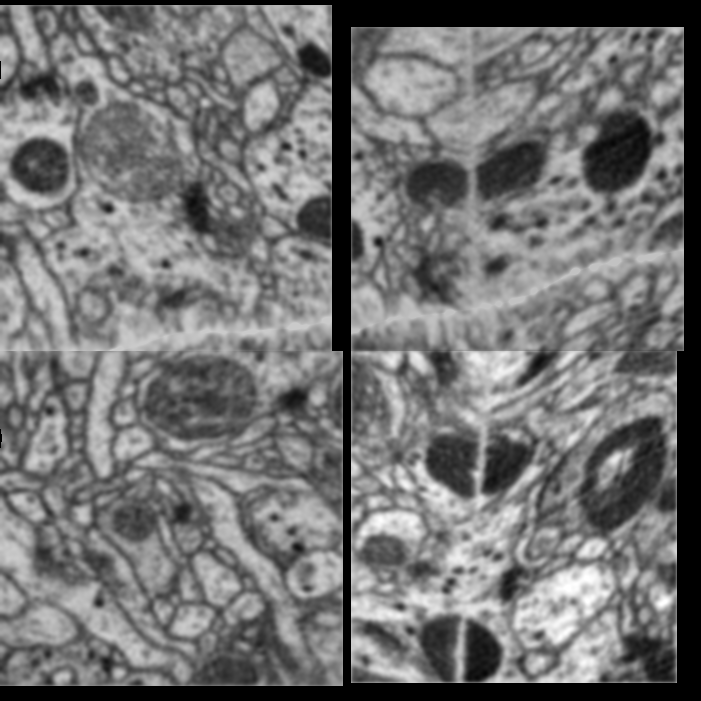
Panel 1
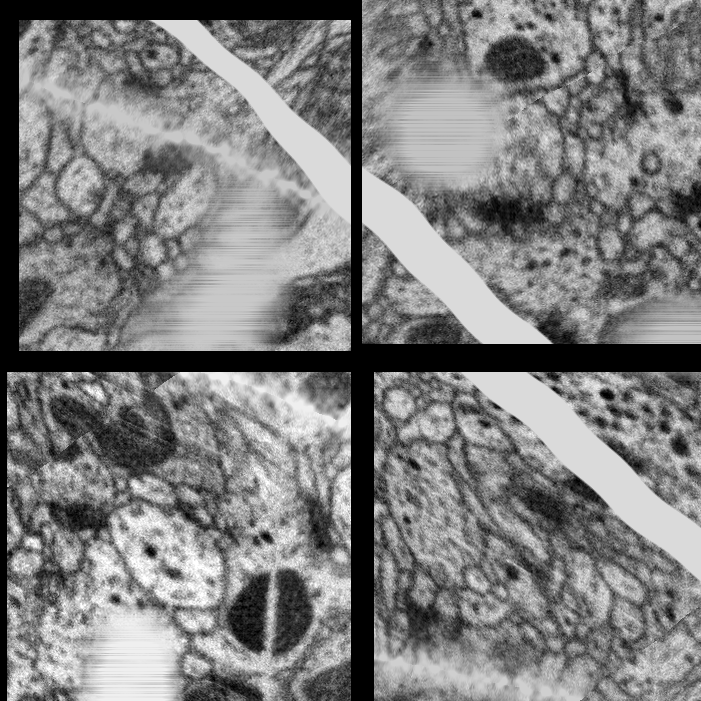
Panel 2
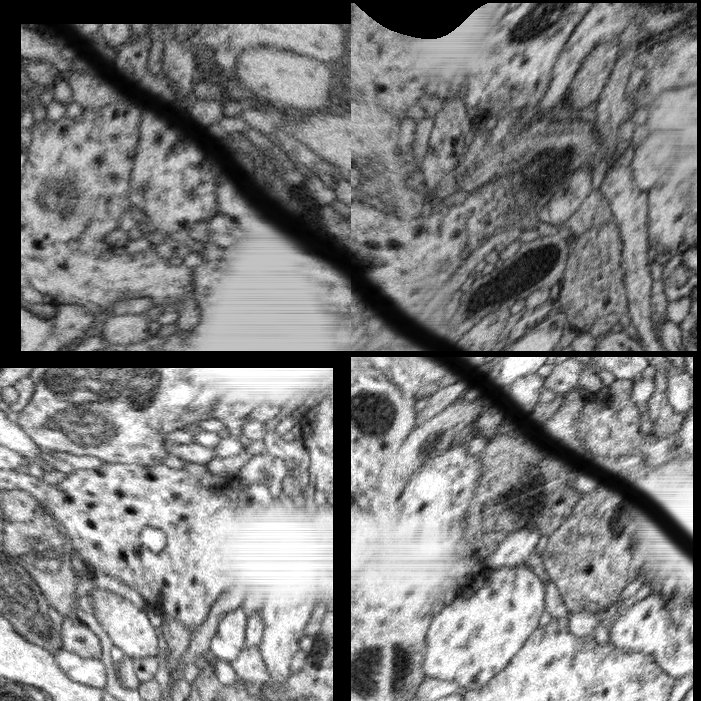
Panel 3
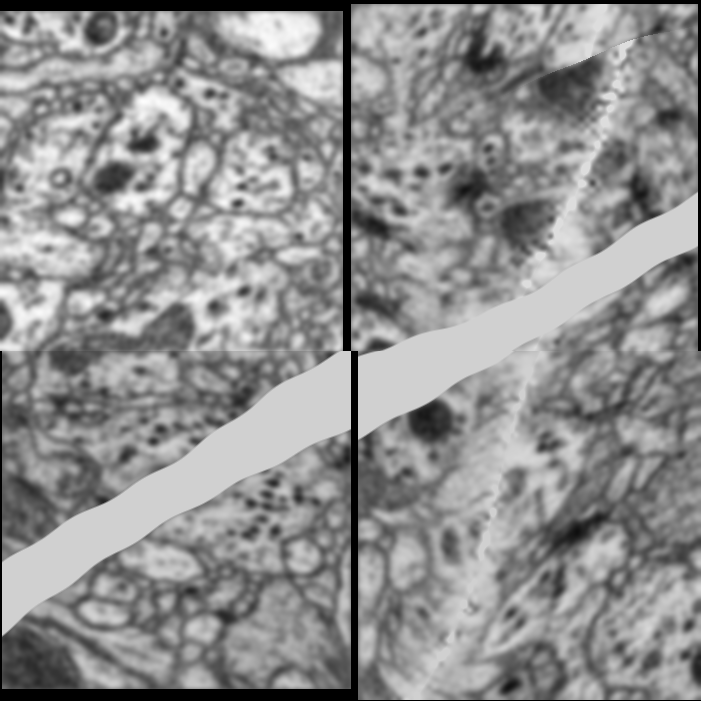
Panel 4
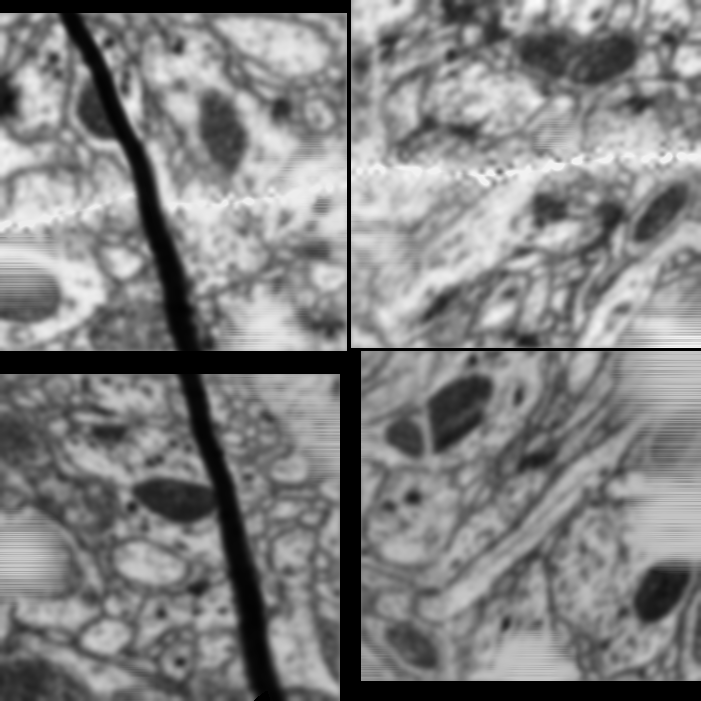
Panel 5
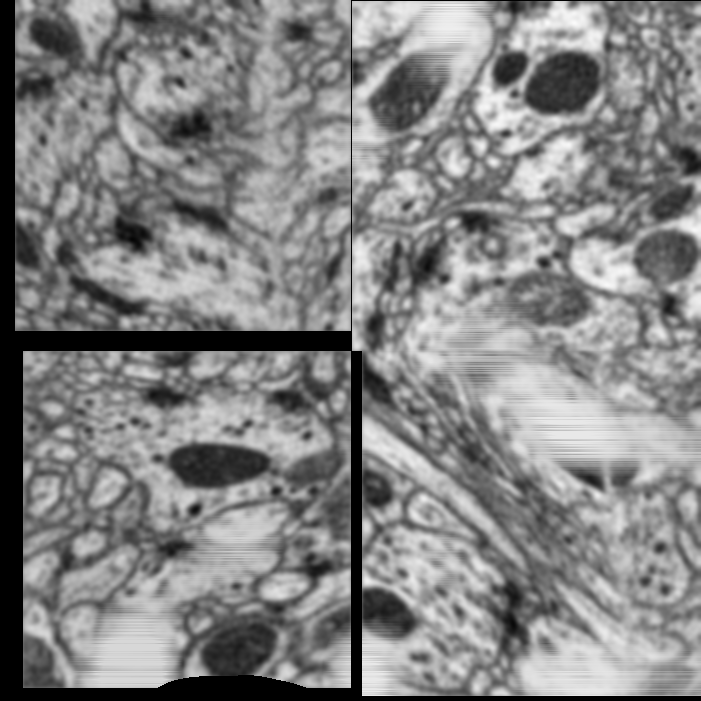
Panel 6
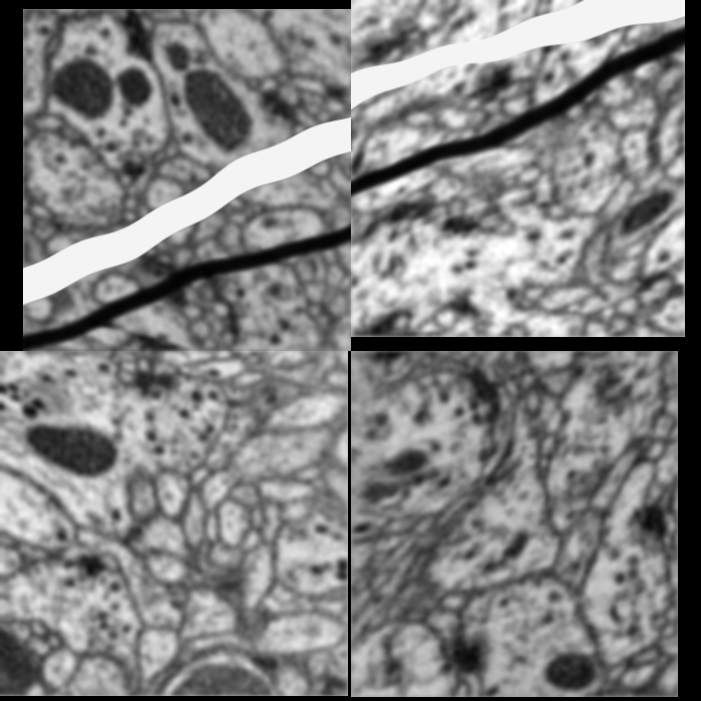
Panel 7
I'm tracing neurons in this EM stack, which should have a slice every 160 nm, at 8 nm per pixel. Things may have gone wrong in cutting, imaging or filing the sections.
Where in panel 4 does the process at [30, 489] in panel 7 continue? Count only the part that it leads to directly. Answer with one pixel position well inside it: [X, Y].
[157, 559]

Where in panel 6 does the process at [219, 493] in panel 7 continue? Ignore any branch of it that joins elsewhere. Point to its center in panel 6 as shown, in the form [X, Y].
[50, 448]

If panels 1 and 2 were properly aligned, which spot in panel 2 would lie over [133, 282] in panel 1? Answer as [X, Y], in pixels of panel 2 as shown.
[698, 201]

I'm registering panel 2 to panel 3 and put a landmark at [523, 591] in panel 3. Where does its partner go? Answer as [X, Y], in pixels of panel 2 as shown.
[136, 516]

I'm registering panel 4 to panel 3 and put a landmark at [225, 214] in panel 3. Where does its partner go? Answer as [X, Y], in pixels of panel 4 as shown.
[185, 197]

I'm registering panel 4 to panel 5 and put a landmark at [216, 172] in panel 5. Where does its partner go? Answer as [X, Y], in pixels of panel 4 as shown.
[265, 179]

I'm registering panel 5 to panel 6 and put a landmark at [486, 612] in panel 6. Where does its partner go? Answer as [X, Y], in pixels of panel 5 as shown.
[573, 586]

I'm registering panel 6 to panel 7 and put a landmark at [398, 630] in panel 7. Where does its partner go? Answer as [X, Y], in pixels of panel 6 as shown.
[570, 630]

